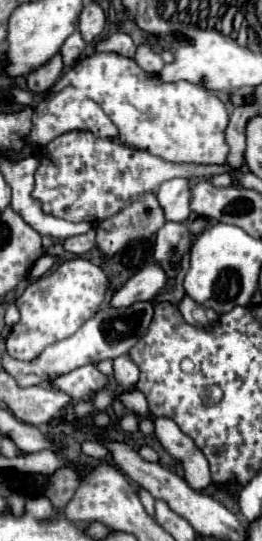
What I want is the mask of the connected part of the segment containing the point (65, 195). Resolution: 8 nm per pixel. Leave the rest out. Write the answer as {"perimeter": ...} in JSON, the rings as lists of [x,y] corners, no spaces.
{"perimeter":[[[69,131],[55,137],[49,145],[33,149],[39,167],[35,171],[33,199],[37,199],[47,215],[65,221],[99,223],[119,213],[133,197],[155,191],[163,181],[173,177],[209,179],[215,173],[227,173],[227,165],[187,165],[169,163],[147,151],[129,147],[117,139],[101,139],[91,131]]]}

